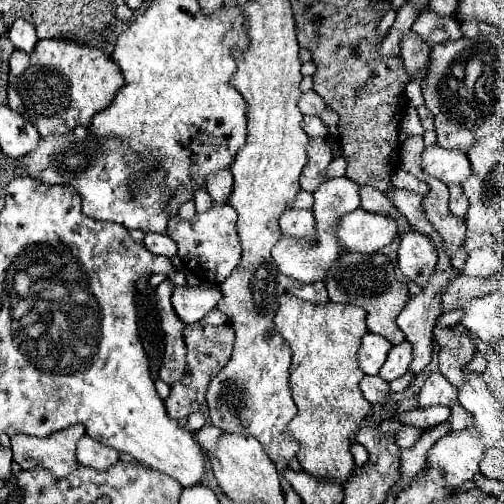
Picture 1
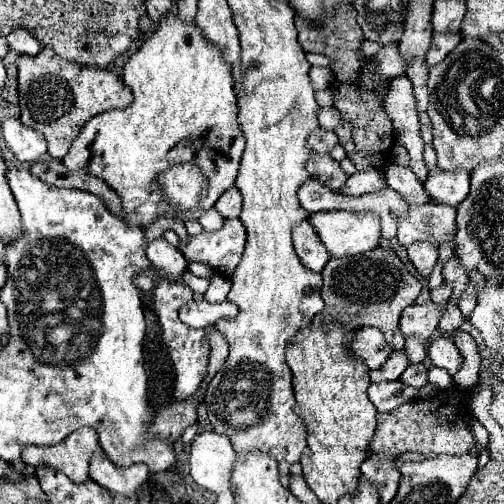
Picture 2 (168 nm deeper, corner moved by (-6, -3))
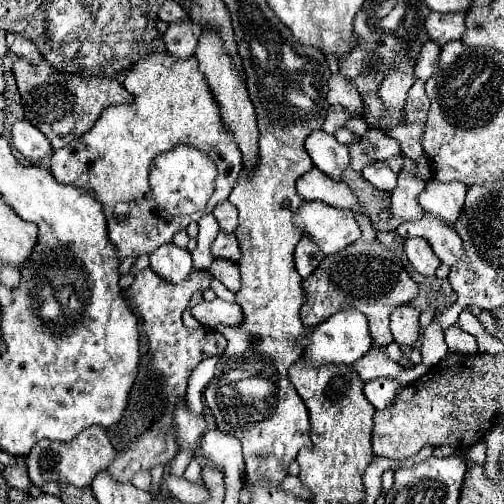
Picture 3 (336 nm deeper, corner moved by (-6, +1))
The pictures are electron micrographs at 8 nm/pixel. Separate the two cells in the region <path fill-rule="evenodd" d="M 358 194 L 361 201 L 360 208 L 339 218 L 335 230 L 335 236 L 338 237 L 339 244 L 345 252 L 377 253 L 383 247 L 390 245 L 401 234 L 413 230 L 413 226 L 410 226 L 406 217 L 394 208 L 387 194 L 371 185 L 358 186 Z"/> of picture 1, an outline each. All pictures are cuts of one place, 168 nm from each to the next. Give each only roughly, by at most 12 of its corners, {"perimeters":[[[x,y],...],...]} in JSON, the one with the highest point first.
{"perimeters":[[[371,185],[358,186],[361,209],[391,215],[401,234],[413,230],[387,194]],[[358,208],[339,218],[345,252],[373,254],[401,233],[391,215]]]}

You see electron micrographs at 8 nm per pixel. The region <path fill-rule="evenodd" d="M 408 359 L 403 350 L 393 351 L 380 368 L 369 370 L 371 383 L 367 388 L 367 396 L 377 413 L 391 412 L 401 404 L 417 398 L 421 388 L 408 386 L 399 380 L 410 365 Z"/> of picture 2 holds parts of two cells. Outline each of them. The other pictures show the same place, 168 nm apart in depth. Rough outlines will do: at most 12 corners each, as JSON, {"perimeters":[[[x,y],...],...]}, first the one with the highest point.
{"perimeters":[[[403,350],[391,352],[371,383],[398,380],[410,365]],[[401,380],[370,383],[367,396],[377,413],[417,398],[421,388]]]}

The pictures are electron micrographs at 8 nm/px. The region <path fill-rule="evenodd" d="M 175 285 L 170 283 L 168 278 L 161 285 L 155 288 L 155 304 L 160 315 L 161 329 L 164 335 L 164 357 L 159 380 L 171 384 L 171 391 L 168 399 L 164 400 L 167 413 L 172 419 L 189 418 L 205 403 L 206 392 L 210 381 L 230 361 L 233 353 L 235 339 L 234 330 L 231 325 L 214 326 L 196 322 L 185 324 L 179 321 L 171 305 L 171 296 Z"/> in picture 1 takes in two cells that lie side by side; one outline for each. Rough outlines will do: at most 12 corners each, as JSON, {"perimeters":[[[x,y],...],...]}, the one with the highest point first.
{"perimeters":[[[175,285],[155,288],[165,347],[159,380],[182,380],[185,323],[171,305]],[[228,323],[185,324],[185,372],[164,400],[189,418],[232,357]]]}

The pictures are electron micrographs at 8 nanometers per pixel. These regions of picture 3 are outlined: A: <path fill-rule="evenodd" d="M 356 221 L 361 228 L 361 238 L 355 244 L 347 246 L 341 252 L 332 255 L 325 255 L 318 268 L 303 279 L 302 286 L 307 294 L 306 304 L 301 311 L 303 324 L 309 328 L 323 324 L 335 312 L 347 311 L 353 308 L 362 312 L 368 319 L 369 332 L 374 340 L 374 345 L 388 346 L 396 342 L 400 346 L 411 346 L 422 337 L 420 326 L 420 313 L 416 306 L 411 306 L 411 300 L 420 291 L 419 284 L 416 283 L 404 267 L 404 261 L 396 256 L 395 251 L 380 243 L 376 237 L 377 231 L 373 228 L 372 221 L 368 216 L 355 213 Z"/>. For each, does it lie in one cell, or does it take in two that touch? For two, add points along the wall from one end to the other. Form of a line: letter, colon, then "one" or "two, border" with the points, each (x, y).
A: two, border (409, 303), (403, 303), (389, 315), (389, 330), (394, 341)

